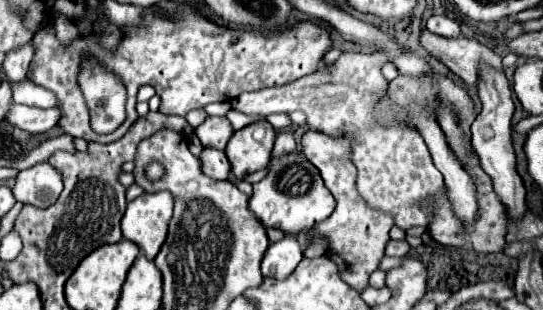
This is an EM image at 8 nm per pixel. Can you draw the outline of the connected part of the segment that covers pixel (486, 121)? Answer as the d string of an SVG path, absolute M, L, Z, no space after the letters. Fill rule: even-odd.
M481 68L479 70L479 100L483 104L479 116L471 124L473 150L481 160L483 170L493 178L493 186L501 202L507 206L509 218L517 218L525 212L525 186L515 170L515 152L511 138L511 118L513 118L513 100L509 80L503 70Z

